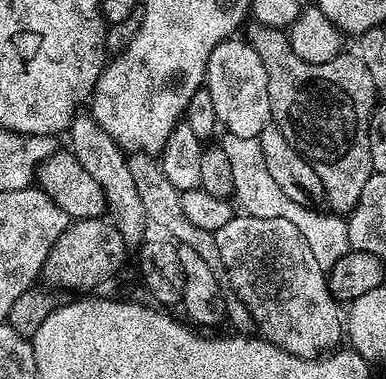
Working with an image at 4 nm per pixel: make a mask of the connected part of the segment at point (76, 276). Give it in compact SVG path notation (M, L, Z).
M111 219L72 220L68 228L54 242L50 254L44 263L42 280L53 289L69 288L72 294L88 294L91 288L107 282L124 268L128 260L130 246L122 238L122 234L112 225Z

